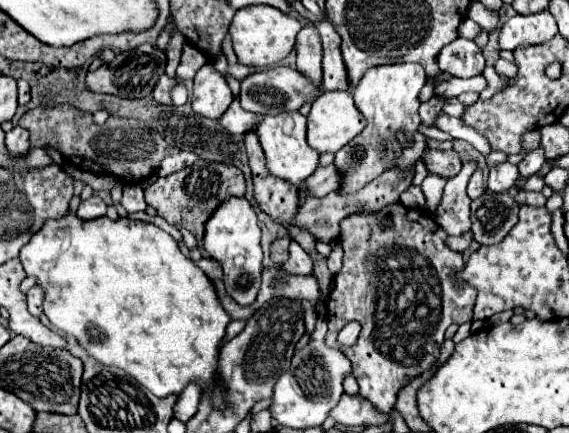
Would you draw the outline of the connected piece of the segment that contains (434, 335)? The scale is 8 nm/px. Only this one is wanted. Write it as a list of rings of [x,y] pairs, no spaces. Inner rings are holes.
[[[394,203],[394,205],[386,207],[382,213],[376,213],[376,215],[368,215],[368,213],[360,215],[360,213],[358,213],[358,215],[346,217],[346,219],[342,221],[342,227],[340,227],[340,239],[342,239],[342,247],[344,247],[344,265],[342,265],[340,273],[334,275],[334,291],[330,293],[328,303],[326,303],[326,305],[328,305],[328,335],[326,335],[326,341],[328,341],[328,345],[332,345],[332,347],[340,347],[340,343],[338,343],[338,333],[340,333],[340,329],[342,329],[346,323],[350,323],[350,321],[358,321],[358,323],[362,325],[362,331],[360,331],[360,337],[358,337],[356,345],[344,347],[344,355],[348,355],[348,359],[352,361],[352,367],[354,367],[352,373],[354,373],[358,385],[360,385],[360,395],[362,395],[364,399],[368,399],[368,401],[374,405],[376,411],[380,411],[380,413],[390,413],[390,411],[394,409],[394,405],[396,405],[398,391],[400,391],[404,385],[408,385],[414,377],[420,377],[426,369],[430,369],[430,367],[436,363],[436,359],[438,359],[438,355],[440,355],[440,347],[442,347],[446,329],[448,329],[450,325],[454,325],[454,323],[456,323],[456,325],[462,325],[462,323],[472,321],[472,309],[474,309],[474,301],[476,301],[476,289],[470,287],[470,285],[456,285],[452,273],[462,271],[462,267],[464,267],[462,253],[456,253],[456,251],[452,251],[452,249],[448,249],[448,247],[444,245],[446,233],[436,225],[436,221],[434,221],[434,217],[432,217],[430,213],[424,215],[420,209],[408,209],[408,207],[404,207],[402,203]],[[388,213],[392,215],[392,227],[390,227],[390,229],[382,229],[382,227],[380,227],[380,221],[382,221],[384,215],[388,215]]]

